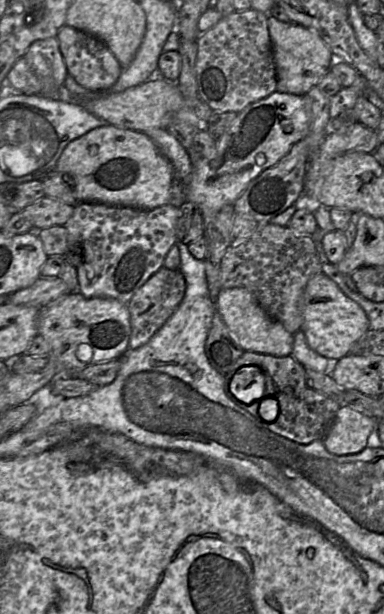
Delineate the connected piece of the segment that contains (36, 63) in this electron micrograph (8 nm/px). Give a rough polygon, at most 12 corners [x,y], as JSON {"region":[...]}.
{"region":[[56,36],[33,42],[23,57],[45,87],[68,73]]}

